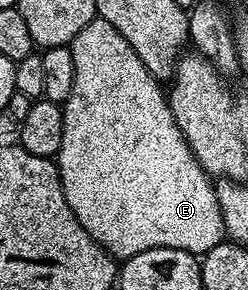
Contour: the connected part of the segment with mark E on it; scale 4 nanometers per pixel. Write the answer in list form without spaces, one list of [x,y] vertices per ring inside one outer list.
[[[98,18],[92,20],[87,26],[83,26],[83,30],[79,30],[71,47],[75,58],[75,86],[71,90],[71,98],[67,98],[63,105],[63,146],[57,151],[55,163],[57,172],[61,175],[61,185],[63,194],[67,198],[67,206],[71,206],[71,214],[75,214],[75,218],[79,218],[79,226],[83,226],[83,230],[87,230],[87,234],[91,234],[95,243],[103,246],[110,256],[121,262],[129,260],[135,254],[143,254],[143,250],[155,250],[156,248],[187,250],[196,257],[210,252],[227,236],[223,214],[219,210],[217,189],[214,181],[203,170],[203,166],[199,166],[199,162],[195,158],[191,146],[187,146],[179,126],[175,126],[169,97],[162,81],[149,73],[147,66],[143,66],[143,62],[139,62],[139,54],[135,54],[135,50],[131,50],[131,42],[127,42],[127,38],[123,38],[123,34],[119,34],[119,30],[115,30],[115,26],[111,26],[111,22],[106,20]]]

